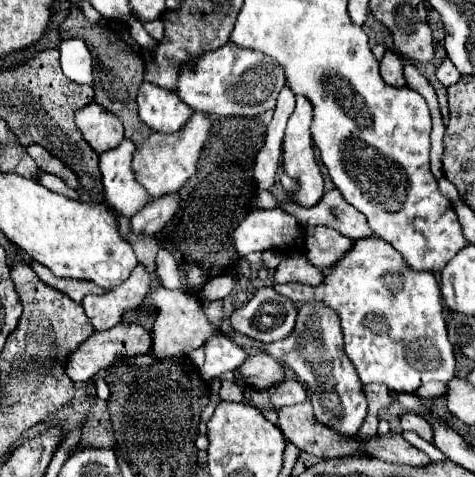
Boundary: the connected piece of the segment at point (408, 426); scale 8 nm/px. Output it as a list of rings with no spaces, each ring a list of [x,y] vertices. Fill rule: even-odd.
[[[407,412],[407,414],[401,418],[401,428],[403,428],[403,430],[413,430],[413,432],[417,432],[421,438],[425,438],[427,442],[433,442],[433,428],[431,428],[431,424],[429,424],[425,418],[417,416],[417,414]]]

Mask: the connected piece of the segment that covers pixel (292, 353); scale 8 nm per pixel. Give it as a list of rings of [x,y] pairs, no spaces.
[[[305,302],[297,310],[297,324],[289,338],[273,344],[257,344],[255,340],[249,340],[247,336],[235,332],[233,340],[241,346],[253,346],[269,352],[277,362],[283,362],[289,366],[299,380],[307,386],[309,402],[315,408],[317,420],[321,424],[347,434],[355,436],[365,420],[367,414],[367,400],[361,390],[361,380],[357,378],[355,366],[351,364],[349,356],[345,354],[345,342],[341,332],[341,322],[337,312],[329,308],[325,302]]]

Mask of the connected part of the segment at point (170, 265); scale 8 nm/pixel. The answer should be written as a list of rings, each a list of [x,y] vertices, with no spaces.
[[[159,250],[157,254],[157,276],[167,290],[181,288],[181,276],[179,276],[179,264],[167,250]]]

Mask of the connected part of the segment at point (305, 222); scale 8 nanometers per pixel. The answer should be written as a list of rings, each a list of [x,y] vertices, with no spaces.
[[[337,188],[325,192],[323,198],[311,208],[301,208],[295,204],[285,204],[285,208],[297,216],[301,226],[327,226],[351,240],[373,234],[365,216],[353,208]]]

